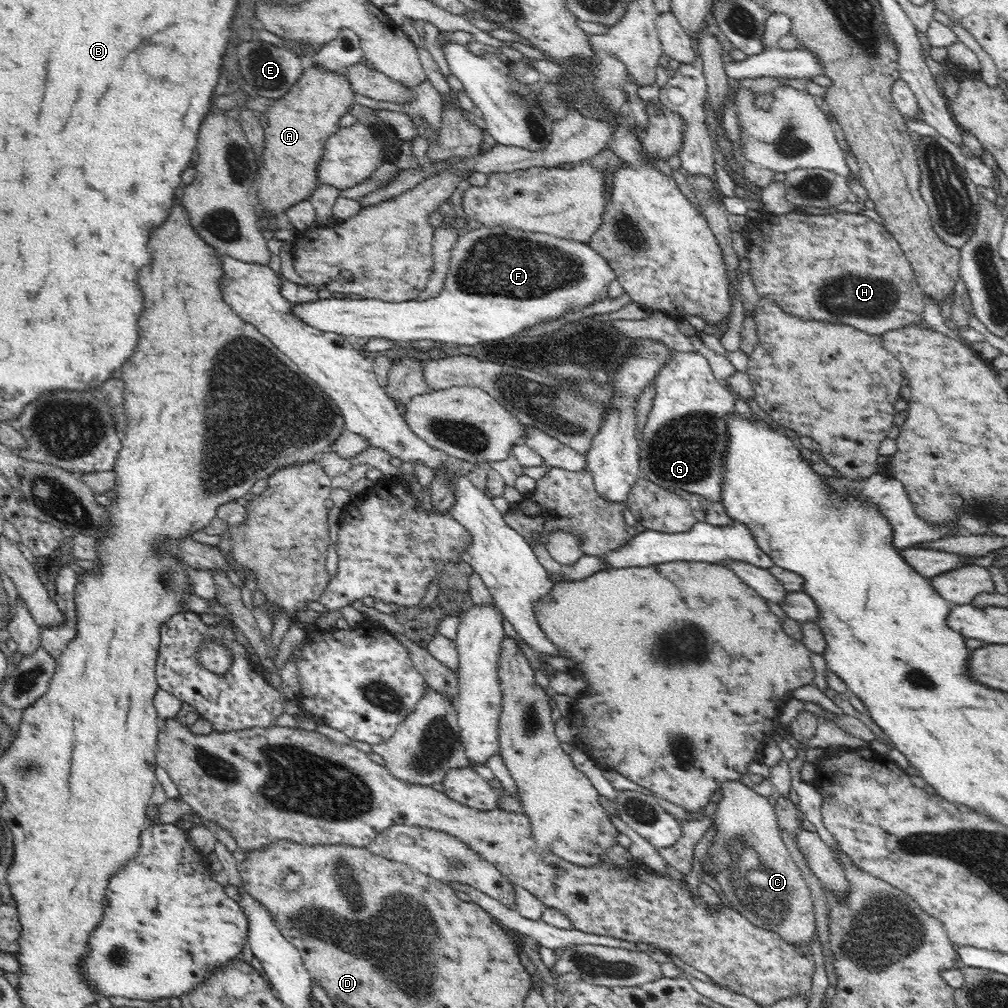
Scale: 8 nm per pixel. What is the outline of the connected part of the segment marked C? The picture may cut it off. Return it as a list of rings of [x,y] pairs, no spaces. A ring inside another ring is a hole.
[[[730,781],[722,785],[722,800],[712,816],[713,827],[717,835],[709,847],[709,856],[713,865],[715,879],[721,885],[723,898],[730,907],[741,913],[754,925],[778,933],[790,944],[802,944],[816,936],[816,916],[811,896],[802,872],[792,861],[792,854],[781,838],[778,813],[773,800],[768,800],[741,782]]]

